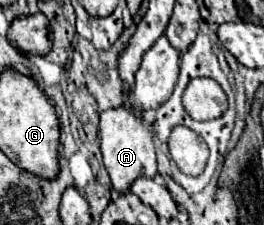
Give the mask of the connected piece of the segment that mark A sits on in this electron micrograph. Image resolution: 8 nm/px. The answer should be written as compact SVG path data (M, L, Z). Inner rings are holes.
M126 107L108 109L100 115L100 149L104 167L112 179L112 187L118 193L128 193L130 185L138 177L154 177L156 175L156 147L152 141L152 133L142 119L130 113Z

